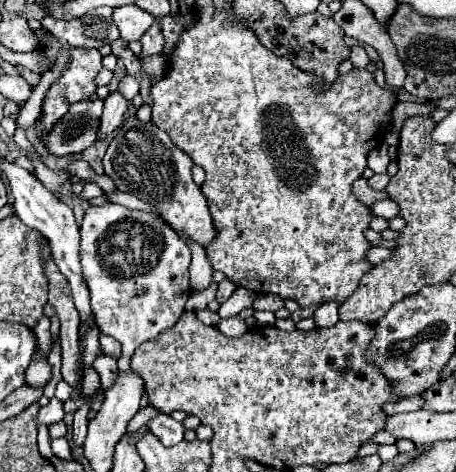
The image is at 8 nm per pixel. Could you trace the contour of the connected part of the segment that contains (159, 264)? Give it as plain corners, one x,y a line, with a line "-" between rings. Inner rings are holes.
107,203
103,207
89,207
85,211
81,231
81,267
91,293
91,311
95,315
97,327
101,333
115,337
123,345
121,359
129,361
129,355
149,339
155,339
159,333
171,329
181,313
185,311
187,297
191,295
189,287
189,263
191,251
177,237
177,233
159,221
151,213
131,211
123,205

